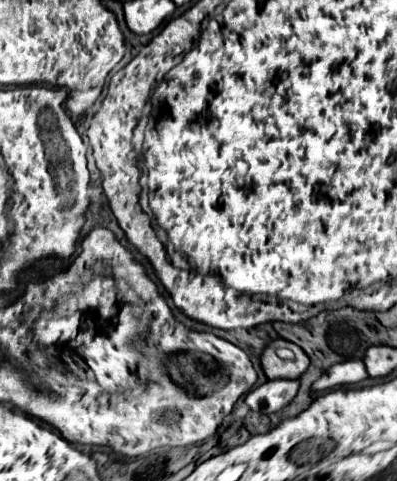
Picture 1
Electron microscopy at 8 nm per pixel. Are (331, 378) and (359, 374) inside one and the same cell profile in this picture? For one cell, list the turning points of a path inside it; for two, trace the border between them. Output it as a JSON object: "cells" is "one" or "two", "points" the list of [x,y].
{"cells":"one","points":[[345,378]]}

